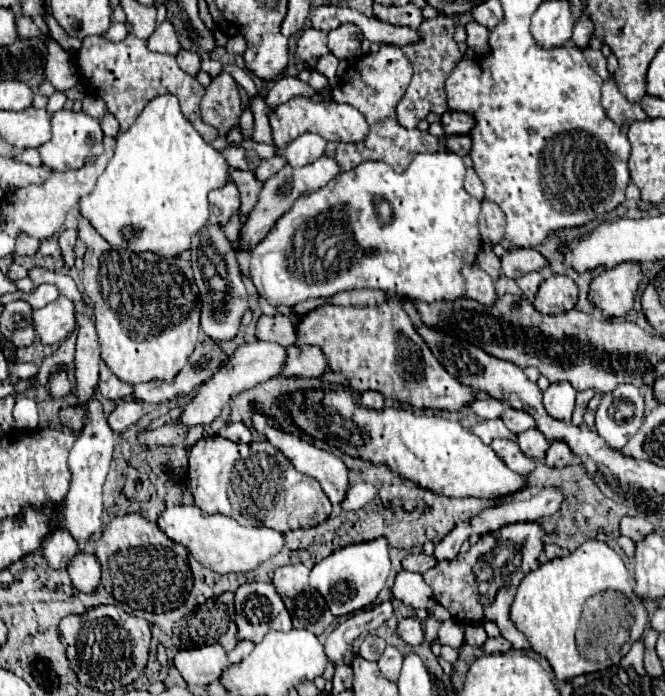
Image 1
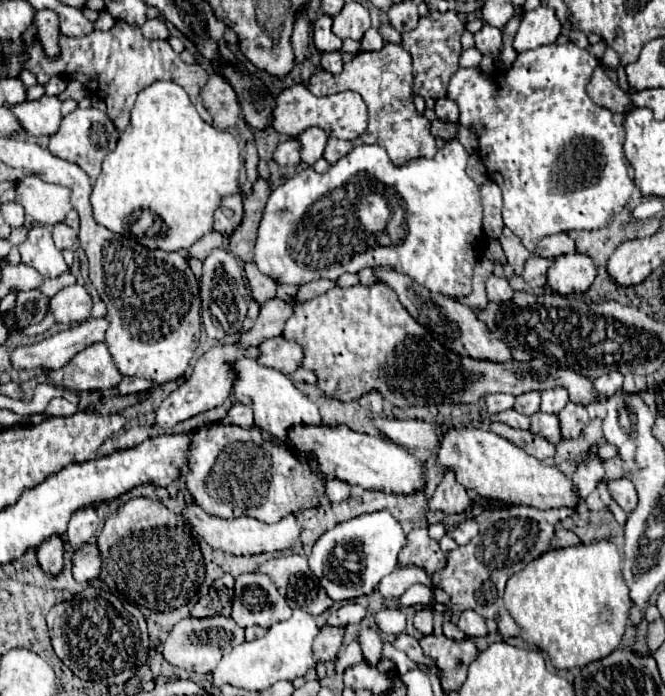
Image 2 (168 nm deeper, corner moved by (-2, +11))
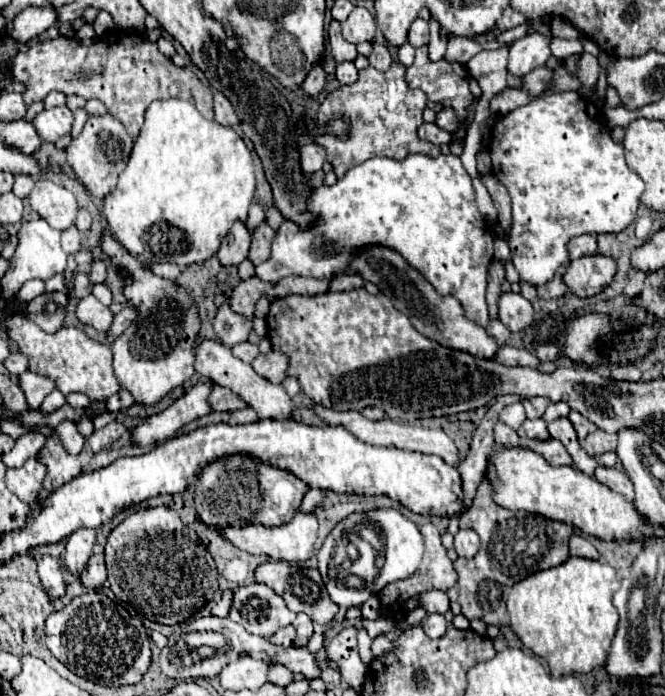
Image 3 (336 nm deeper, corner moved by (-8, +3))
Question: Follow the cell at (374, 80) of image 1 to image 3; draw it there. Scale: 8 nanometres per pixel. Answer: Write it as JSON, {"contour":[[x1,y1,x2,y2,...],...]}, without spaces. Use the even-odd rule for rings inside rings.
{"contour":[[393,63,389,71,381,73,371,65,359,71,359,79,353,85,343,85,331,91,319,107,317,125,327,125,333,119,349,119,347,139,335,135,315,135,315,143,325,147,327,161,333,165,337,179,341,179,351,167,371,157,401,159,411,153,425,153,431,157,439,155,439,147,417,137,417,129,423,123,423,109,427,105,421,89,411,89,405,83,405,67]]}

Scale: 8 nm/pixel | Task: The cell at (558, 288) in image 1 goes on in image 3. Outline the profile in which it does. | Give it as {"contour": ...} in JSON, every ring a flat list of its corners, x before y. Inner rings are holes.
{"contour":[[601,253,583,255,567,265,563,281,575,295,591,297,601,293,613,281,615,271,617,263,613,257,605,257]]}

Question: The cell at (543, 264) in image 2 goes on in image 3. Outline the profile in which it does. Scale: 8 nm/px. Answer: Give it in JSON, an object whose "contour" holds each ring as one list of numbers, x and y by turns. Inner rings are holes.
{"contour":[[563,269,557,271,557,275,553,277,553,281,549,281,543,287,537,287,537,295,541,299,559,299,569,291,569,287,563,283]]}

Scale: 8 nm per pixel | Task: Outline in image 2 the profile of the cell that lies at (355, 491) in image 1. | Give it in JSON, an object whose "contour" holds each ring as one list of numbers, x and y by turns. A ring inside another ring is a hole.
{"contour":[[331,479,325,483,327,485,327,499,333,501,333,503,341,503,341,501,347,501,353,493,353,487,345,481,339,481,339,479]]}

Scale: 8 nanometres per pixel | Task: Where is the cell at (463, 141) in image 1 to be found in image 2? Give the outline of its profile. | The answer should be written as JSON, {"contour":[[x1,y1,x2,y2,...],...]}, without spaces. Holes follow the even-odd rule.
{"contour":[[433,121,431,123,431,133,435,135,435,137,441,137,441,139,445,139,445,141,451,141,451,139,455,139,457,137,457,131,459,131,459,125,455,123,447,123,447,121]]}

